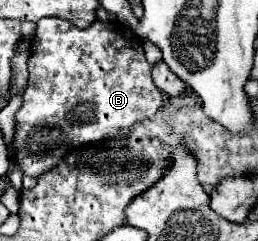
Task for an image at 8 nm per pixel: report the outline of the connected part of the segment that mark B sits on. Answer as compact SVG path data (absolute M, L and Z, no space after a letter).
M42 18L32 38L32 54L28 58L30 80L24 90L24 104L16 114L16 152L22 172L40 178L74 148L114 138L122 128L132 128L138 120L152 118L164 106L164 94L154 86L150 68L152 64L144 58L142 42L120 22L96 20L90 28L78 30L62 18Z

